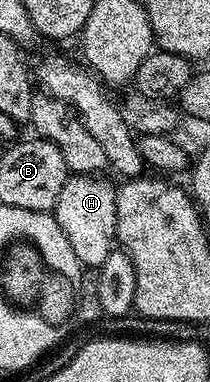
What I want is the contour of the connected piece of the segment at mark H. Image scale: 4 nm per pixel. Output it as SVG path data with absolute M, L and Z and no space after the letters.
M70 174L69 180L63 185L63 190L59 192L59 201L55 201L51 212L59 221L59 229L67 233L67 241L71 241L71 249L75 252L75 257L80 261L82 268L85 269L101 268L103 261L107 261L107 257L115 250L117 243L117 222L115 221L117 187L101 178L105 177Z

